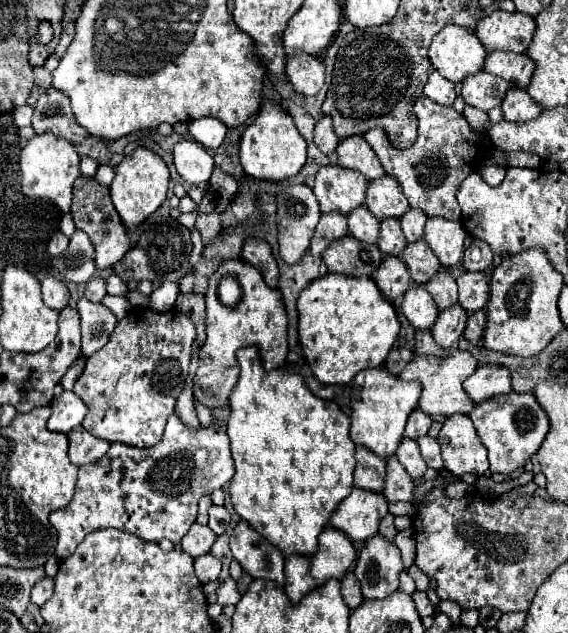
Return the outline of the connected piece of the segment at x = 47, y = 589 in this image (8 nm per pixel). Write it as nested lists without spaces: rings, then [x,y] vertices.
[[[52,578],[40,580],[40,582],[32,588],[32,598],[30,598],[30,602],[36,604],[36,606],[42,606],[42,604],[52,596],[52,590],[54,590],[54,580],[52,580]]]

